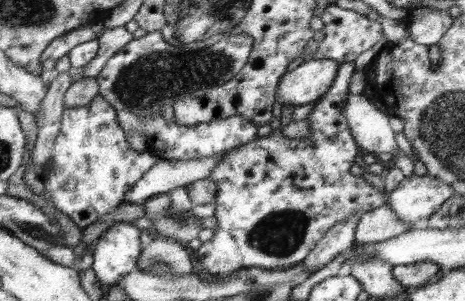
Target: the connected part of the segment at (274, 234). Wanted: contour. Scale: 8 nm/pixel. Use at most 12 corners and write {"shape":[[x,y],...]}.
{"shape":[[355,63],[307,120],[226,152],[218,225],[223,279],[302,263],[344,217],[386,203],[351,174]]}

